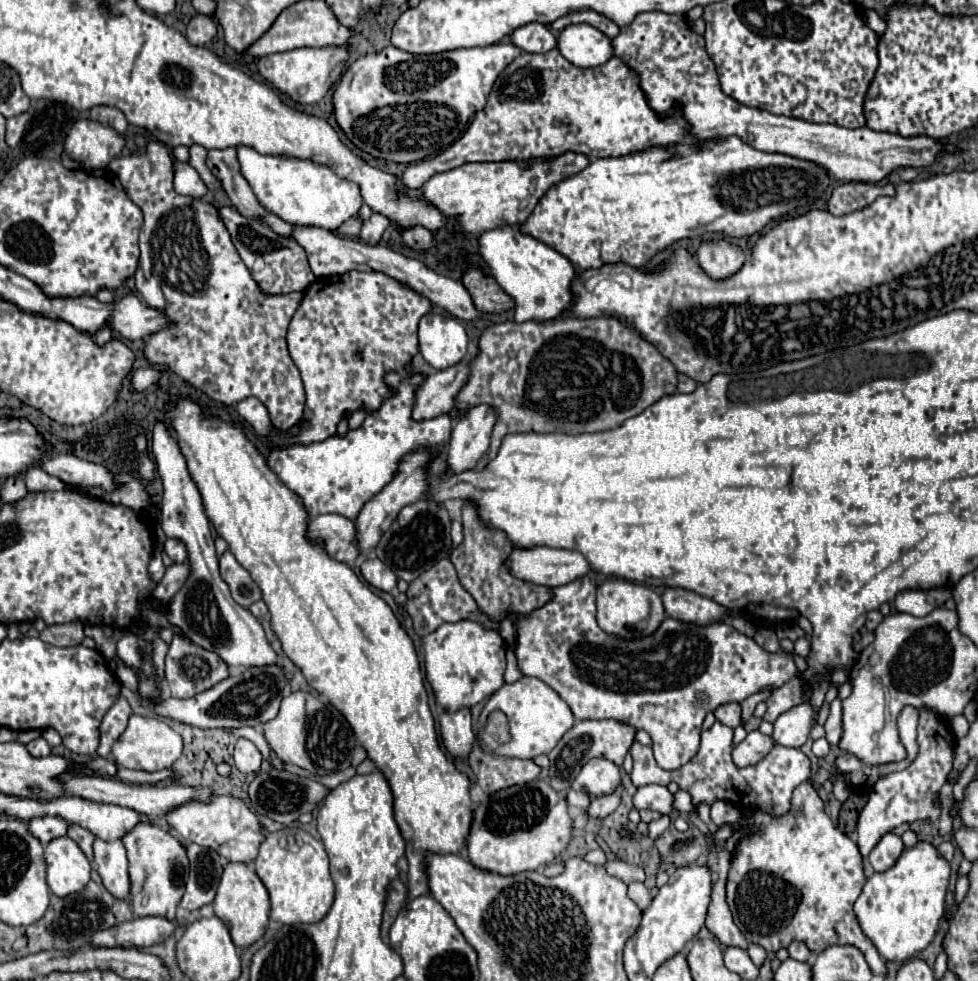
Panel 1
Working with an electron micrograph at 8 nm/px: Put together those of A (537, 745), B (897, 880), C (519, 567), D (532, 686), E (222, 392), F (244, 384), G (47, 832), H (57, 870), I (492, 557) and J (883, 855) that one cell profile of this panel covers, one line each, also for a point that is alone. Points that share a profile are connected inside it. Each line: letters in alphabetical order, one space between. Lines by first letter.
A D
B
C
E F
G
H
I
J

